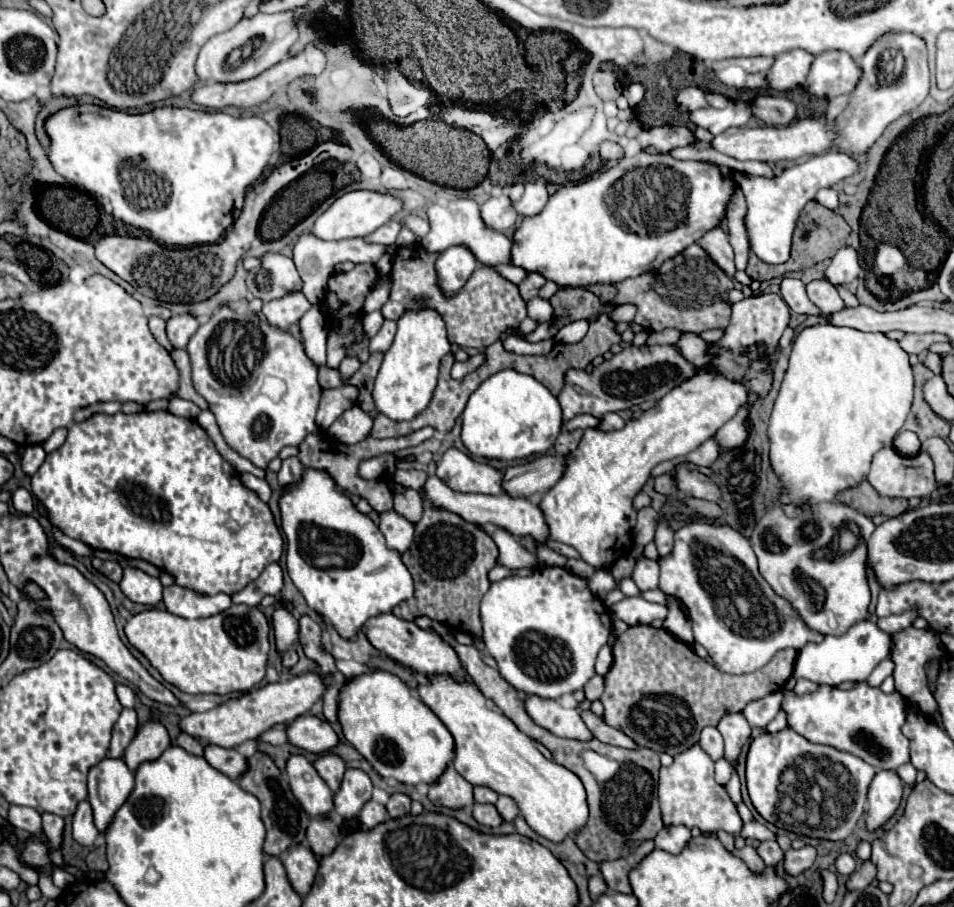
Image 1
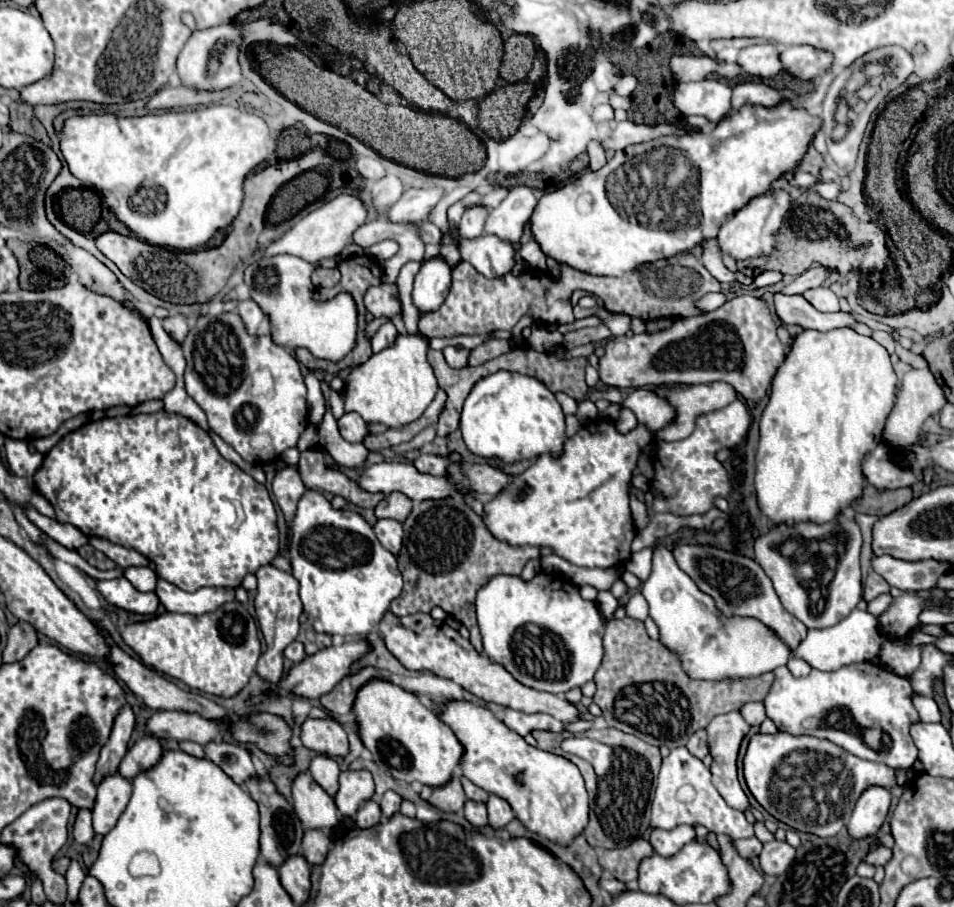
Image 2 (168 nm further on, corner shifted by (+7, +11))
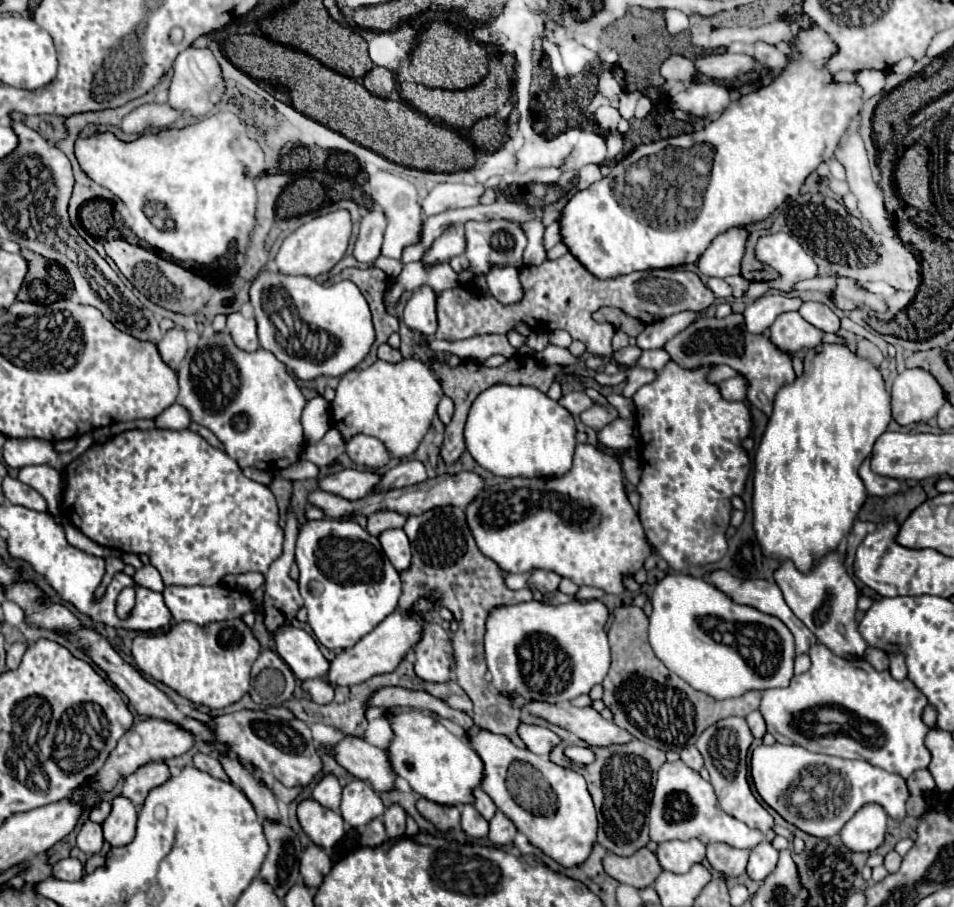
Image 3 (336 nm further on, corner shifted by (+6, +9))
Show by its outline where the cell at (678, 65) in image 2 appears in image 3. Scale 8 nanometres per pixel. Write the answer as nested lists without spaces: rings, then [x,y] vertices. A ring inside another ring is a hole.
[[[672,55],[662,63],[660,75],[664,79],[692,79],[692,75],[696,75],[696,69],[690,59],[682,55]]]

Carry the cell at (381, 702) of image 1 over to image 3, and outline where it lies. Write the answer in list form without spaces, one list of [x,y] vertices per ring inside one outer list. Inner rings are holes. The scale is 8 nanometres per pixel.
[[[394,709],[388,719],[394,731],[388,753],[396,775],[406,779],[416,793],[438,805],[458,807],[476,801],[474,789],[484,779],[484,763],[468,741],[452,735],[438,719],[422,711]]]

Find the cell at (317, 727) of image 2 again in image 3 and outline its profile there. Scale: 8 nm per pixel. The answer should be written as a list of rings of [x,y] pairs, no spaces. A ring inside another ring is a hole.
[[[346,735],[336,745],[334,759],[356,779],[370,783],[376,793],[388,793],[396,787],[396,775],[390,767],[388,751],[378,749],[360,737]]]

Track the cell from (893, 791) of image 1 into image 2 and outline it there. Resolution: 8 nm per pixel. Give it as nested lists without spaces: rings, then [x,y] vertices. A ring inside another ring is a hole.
[[[871,785],[869,789],[865,789],[847,823],[851,837],[859,839],[859,837],[875,835],[887,817],[889,803],[891,803],[889,789],[881,789],[879,785]]]

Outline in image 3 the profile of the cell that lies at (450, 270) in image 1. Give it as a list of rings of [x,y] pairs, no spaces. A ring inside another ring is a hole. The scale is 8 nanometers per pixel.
[[[422,285],[412,291],[412,297],[404,309],[404,323],[414,333],[426,337],[436,333],[436,293],[432,287]]]

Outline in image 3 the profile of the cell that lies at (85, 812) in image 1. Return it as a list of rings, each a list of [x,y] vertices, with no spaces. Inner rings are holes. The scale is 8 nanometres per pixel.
[[[86,821],[78,833],[78,847],[86,853],[86,855],[94,855],[94,853],[100,853],[102,849],[102,843],[104,843],[104,837],[102,837],[102,827],[94,821]]]

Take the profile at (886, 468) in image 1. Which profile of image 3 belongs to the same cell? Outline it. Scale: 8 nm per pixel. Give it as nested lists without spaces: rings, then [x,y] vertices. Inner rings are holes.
[[[866,459],[866,461],[862,463],[862,467],[858,469],[858,475],[860,475],[860,479],[864,481],[864,487],[866,487],[866,491],[868,491],[870,495],[888,497],[888,495],[898,493],[898,489],[900,489],[900,483],[898,483],[896,479],[890,479],[890,477],[882,477],[882,475],[872,473],[868,459]]]

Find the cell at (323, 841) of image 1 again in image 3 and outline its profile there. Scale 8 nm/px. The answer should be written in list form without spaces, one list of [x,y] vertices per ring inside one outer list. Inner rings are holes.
[[[316,845],[308,847],[300,859],[300,875],[302,875],[304,885],[310,891],[316,891],[322,885],[324,877],[328,875],[330,867],[332,867],[332,861],[324,853],[324,849],[320,849]]]

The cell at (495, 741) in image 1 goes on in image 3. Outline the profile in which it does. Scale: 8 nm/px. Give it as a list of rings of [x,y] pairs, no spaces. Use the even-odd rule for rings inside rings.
[[[480,729],[476,735],[472,731],[466,735],[486,767],[480,787],[490,795],[498,811],[502,811],[534,847],[562,867],[578,867],[578,863],[584,863],[596,843],[598,831],[596,809],[584,777],[572,769],[552,763],[548,757],[540,757],[528,749],[516,747],[504,735],[484,729]],[[516,765],[528,767],[516,771]]]

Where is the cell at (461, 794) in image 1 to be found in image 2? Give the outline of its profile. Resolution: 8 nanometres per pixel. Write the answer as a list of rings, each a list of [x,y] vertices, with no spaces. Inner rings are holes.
[[[457,775],[451,777],[451,781],[447,781],[441,787],[423,787],[421,789],[421,799],[429,801],[431,805],[435,805],[441,811],[459,811],[465,805],[465,791],[461,789],[461,781]]]

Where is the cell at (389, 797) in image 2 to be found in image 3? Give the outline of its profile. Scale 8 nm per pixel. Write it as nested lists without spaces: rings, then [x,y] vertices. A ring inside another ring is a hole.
[[[392,805],[392,807],[386,809],[384,827],[386,827],[386,833],[388,833],[390,839],[396,839],[396,837],[404,835],[404,831],[406,831],[406,813],[400,805]]]

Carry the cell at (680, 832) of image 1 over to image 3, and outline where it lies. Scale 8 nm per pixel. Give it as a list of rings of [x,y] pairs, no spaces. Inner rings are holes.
[[[698,839],[666,841],[658,845],[656,855],[664,871],[686,873],[694,863],[702,863],[706,859],[706,847]]]

